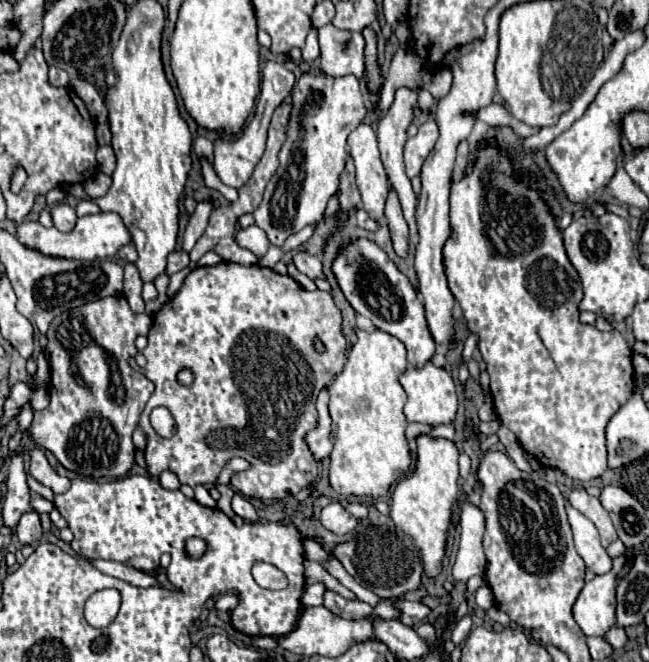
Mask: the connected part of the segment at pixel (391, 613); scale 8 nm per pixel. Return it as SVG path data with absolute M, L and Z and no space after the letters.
M379 602L377 606L375 606L375 612L373 612L373 616L381 616L381 618L385 618L385 620L389 620L389 618L397 618L399 616L399 612L397 610L393 610L393 606L389 604L389 602Z

